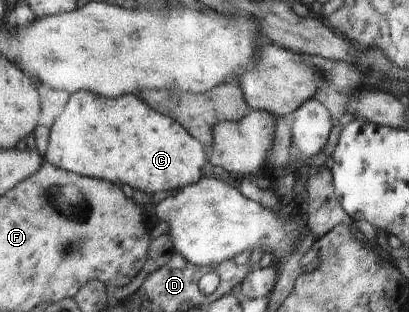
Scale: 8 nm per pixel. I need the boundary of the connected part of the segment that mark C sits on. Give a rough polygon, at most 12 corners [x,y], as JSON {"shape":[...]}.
{"shape":[[79,90],[43,161],[157,193],[206,155],[135,94]]}

